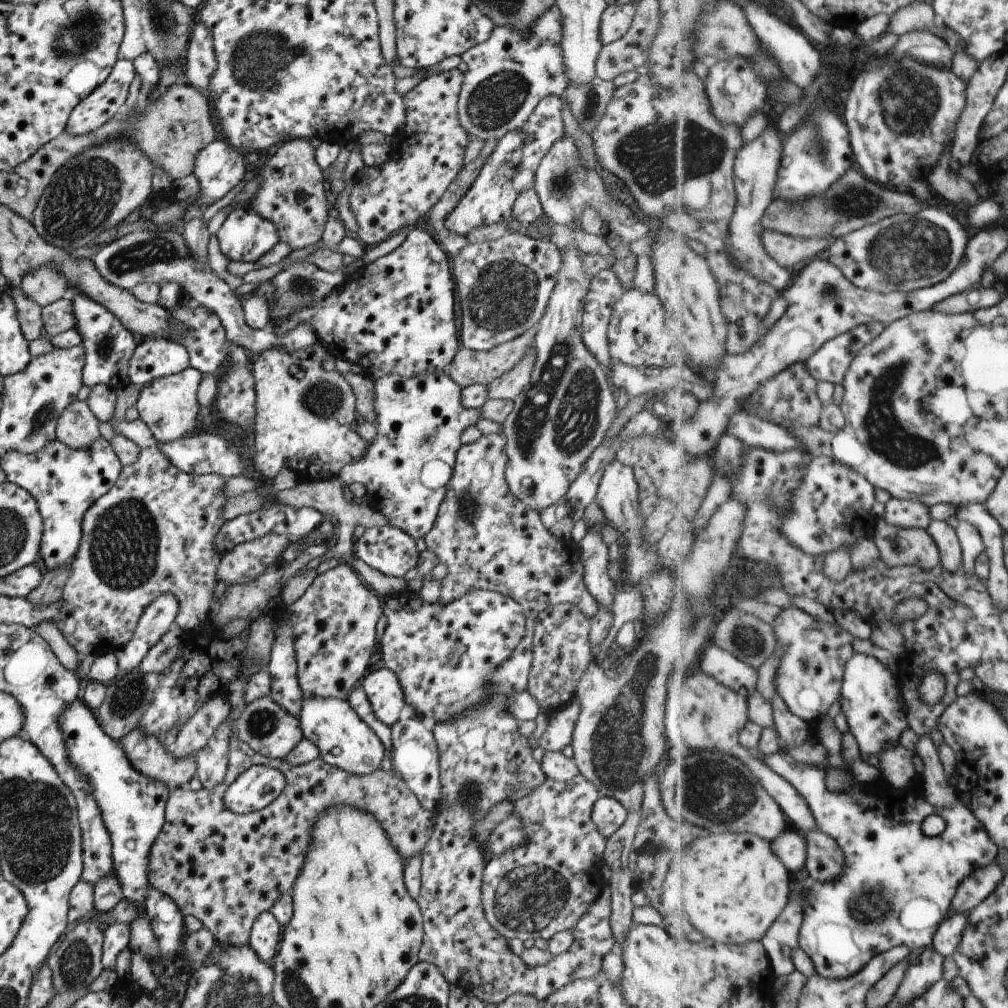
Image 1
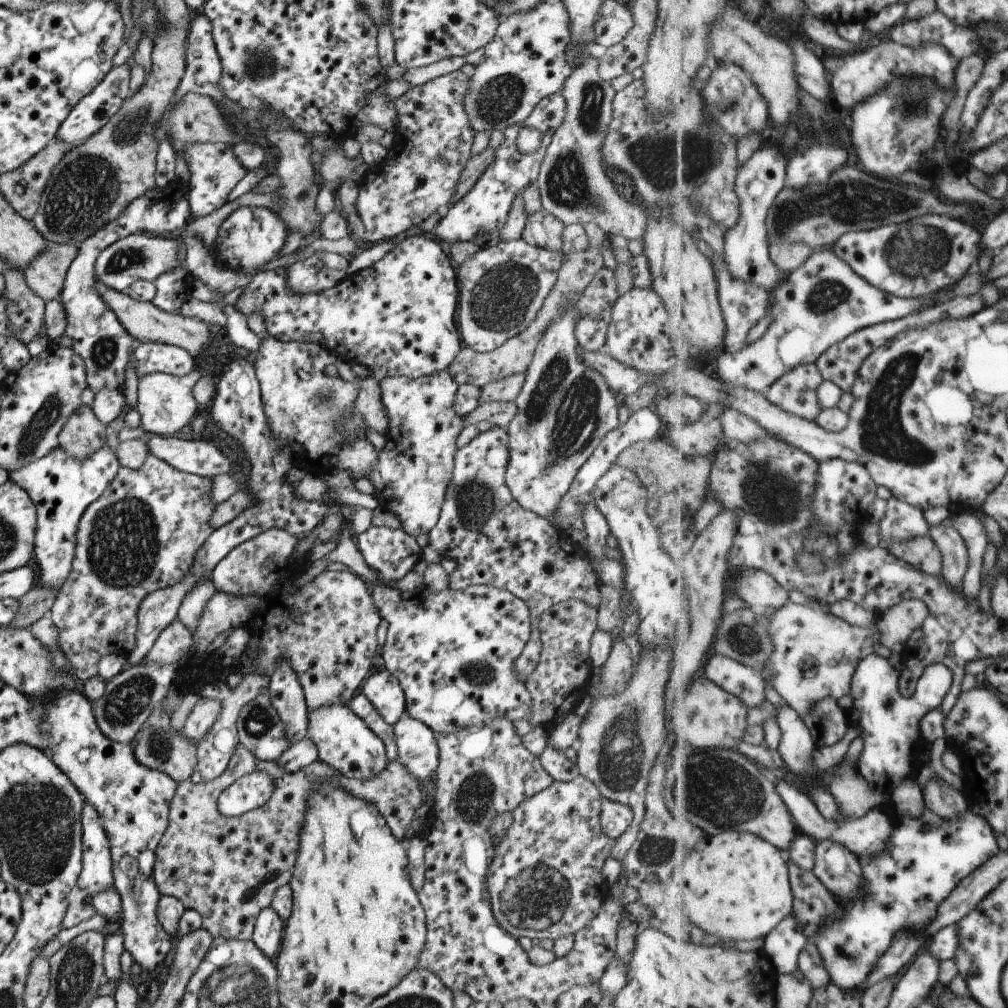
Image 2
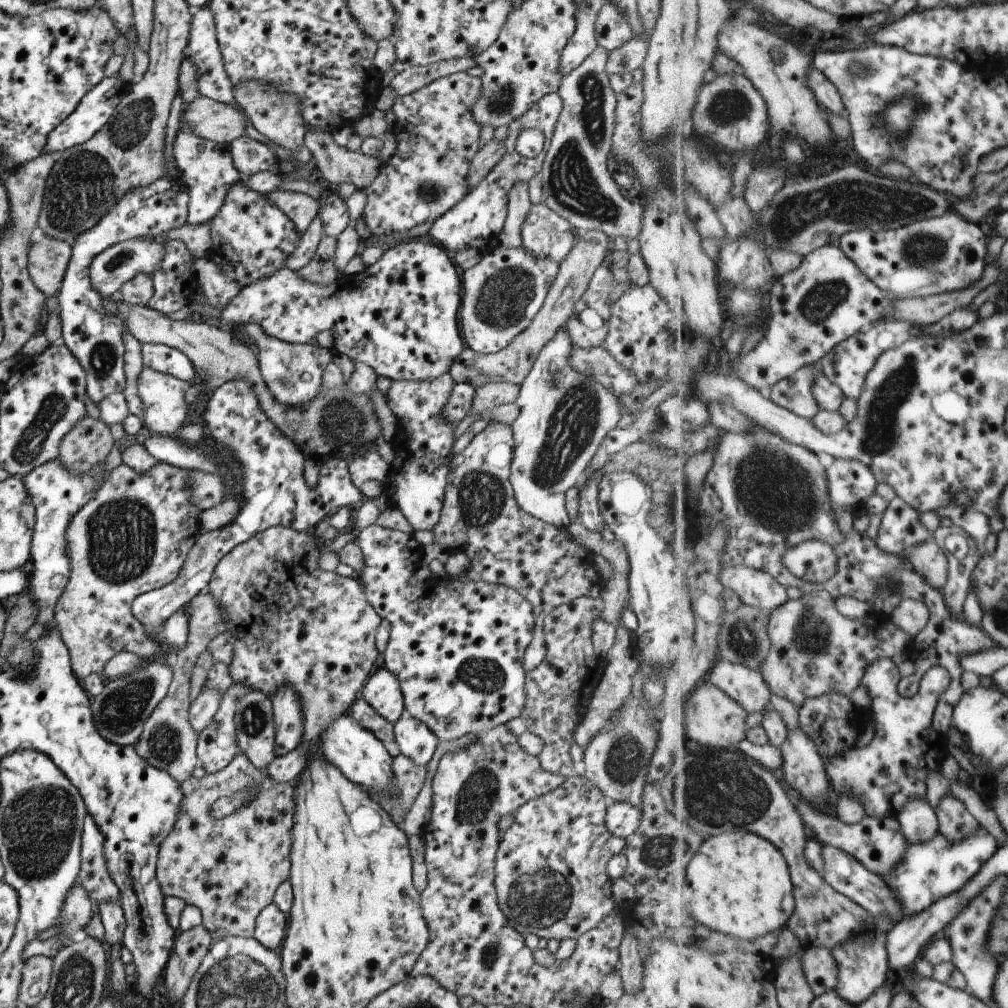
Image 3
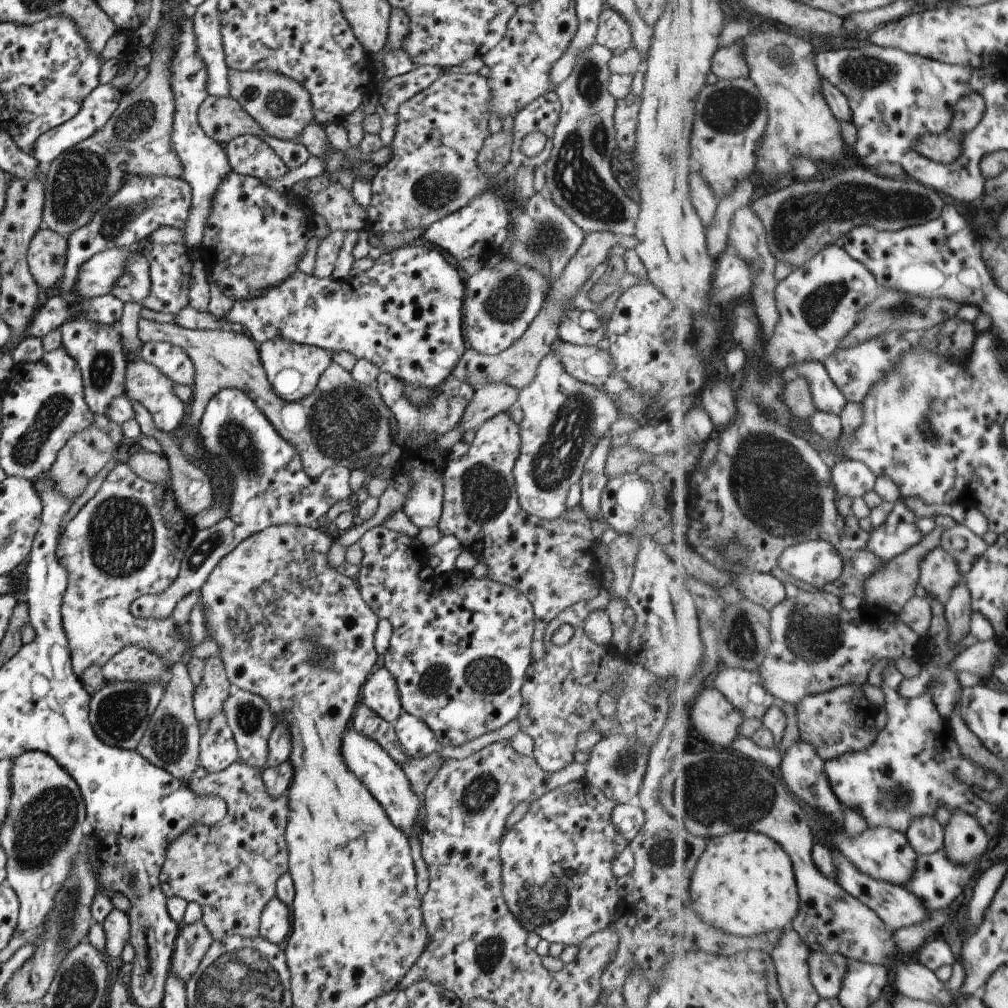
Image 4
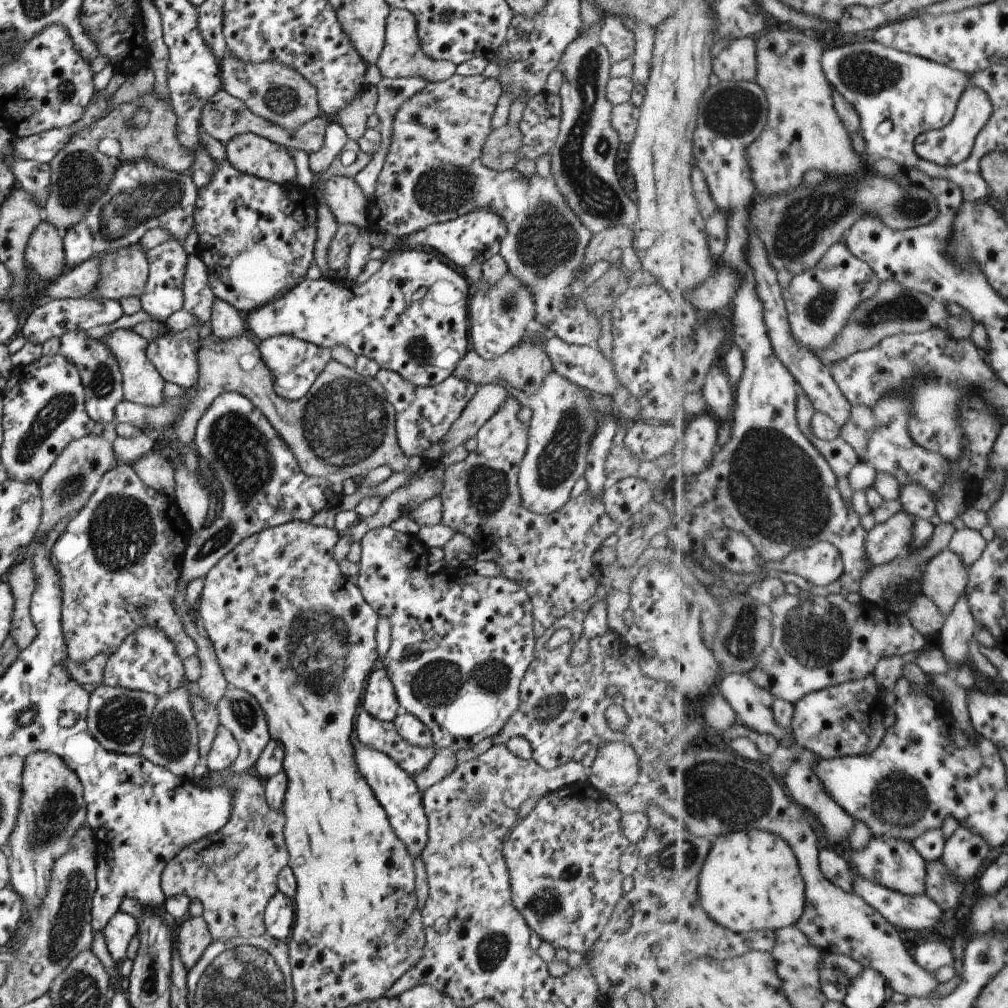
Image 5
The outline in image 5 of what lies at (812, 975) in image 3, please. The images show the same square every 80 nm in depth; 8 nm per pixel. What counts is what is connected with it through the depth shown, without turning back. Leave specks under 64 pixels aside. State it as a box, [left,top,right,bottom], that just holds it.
[820,953,864,1002]

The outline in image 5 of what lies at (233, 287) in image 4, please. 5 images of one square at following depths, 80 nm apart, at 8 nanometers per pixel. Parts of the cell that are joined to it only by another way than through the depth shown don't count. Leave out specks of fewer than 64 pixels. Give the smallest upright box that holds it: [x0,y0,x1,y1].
[192,120,316,317]

